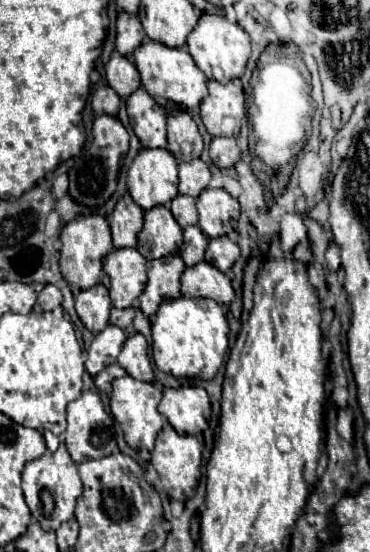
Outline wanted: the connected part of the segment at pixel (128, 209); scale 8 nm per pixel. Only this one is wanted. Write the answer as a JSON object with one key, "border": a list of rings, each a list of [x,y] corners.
{"border":[[[124,194],[110,214],[108,224],[114,238],[114,248],[136,248],[138,234],[144,226],[144,210],[130,198],[130,194]]]}

